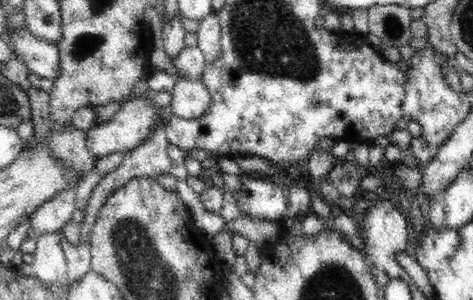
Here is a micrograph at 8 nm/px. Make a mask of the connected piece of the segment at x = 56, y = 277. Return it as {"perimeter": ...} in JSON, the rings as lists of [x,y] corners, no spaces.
{"perimeter":[[[44,234],[37,238],[36,251],[31,264],[33,277],[43,283],[65,284],[67,281],[66,243],[60,234]]]}

